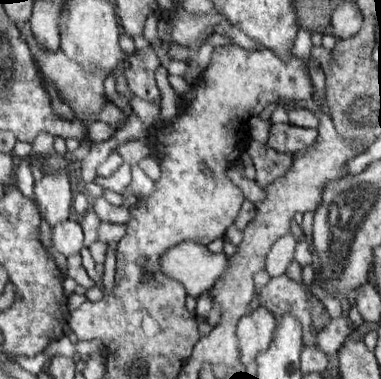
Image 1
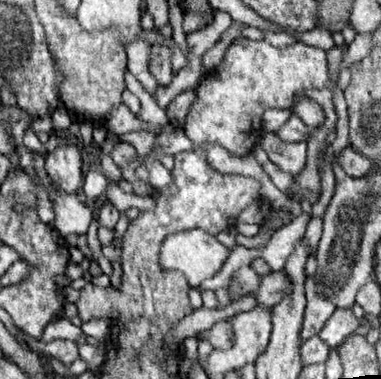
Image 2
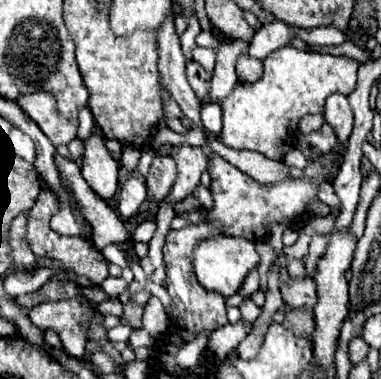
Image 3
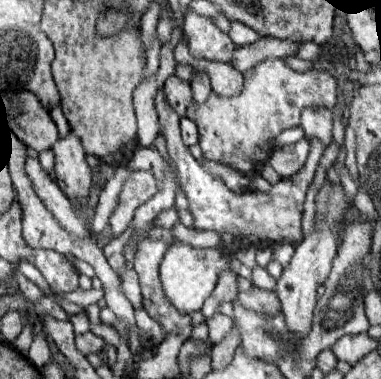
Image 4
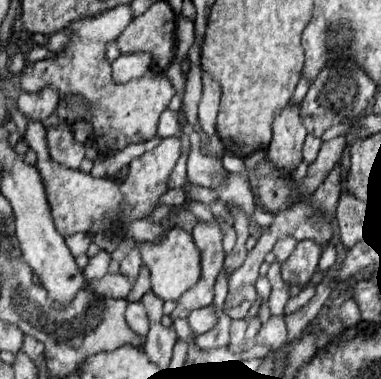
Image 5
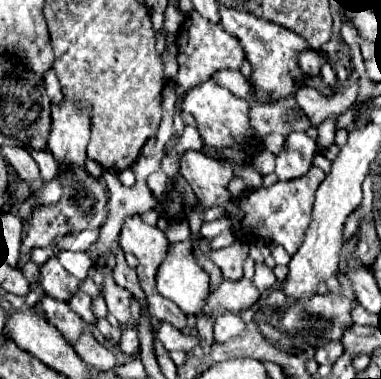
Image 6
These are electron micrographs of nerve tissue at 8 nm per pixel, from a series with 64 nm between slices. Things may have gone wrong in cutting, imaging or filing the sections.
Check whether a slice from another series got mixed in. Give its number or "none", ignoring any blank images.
none

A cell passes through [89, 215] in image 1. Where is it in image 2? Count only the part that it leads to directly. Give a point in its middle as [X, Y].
[95, 245]

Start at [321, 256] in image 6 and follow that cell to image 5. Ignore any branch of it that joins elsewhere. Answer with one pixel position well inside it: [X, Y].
[43, 249]

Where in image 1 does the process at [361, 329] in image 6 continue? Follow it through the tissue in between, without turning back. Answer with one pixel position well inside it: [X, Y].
[332, 338]

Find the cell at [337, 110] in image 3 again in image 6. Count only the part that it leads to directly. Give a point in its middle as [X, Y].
[316, 107]

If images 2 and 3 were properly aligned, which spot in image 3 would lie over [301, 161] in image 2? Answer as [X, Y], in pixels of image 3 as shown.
[336, 167]

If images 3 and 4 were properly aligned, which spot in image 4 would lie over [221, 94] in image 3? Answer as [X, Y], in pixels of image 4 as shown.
[197, 107]

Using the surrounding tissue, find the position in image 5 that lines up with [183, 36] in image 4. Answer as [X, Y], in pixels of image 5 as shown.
[172, 24]

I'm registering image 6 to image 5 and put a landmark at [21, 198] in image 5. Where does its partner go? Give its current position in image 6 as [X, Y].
[337, 208]

